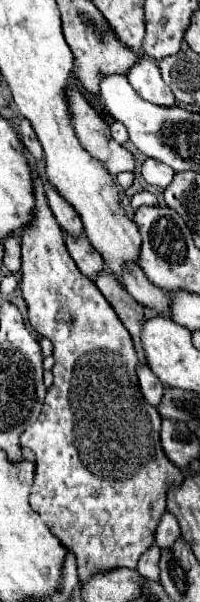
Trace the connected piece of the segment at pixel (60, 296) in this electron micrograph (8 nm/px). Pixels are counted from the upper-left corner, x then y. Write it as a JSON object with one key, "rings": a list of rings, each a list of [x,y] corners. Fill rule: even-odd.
{"rings":[[[34,172],[34,192],[36,192],[36,210],[34,210],[34,220],[30,226],[26,226],[22,230],[22,282],[20,282],[20,288],[22,288],[22,294],[24,294],[24,300],[28,304],[28,320],[32,324],[32,328],[40,334],[40,336],[46,336],[52,340],[54,344],[54,382],[52,386],[48,388],[48,394],[46,394],[46,400],[44,400],[44,406],[42,406],[42,412],[38,416],[38,420],[46,420],[46,486],[36,486],[38,494],[36,496],[30,496],[30,506],[34,512],[40,514],[40,518],[48,524],[48,528],[52,530],[54,536],[60,538],[60,542],[76,554],[76,560],[78,560],[78,576],[80,576],[80,582],[88,582],[96,572],[106,572],[106,570],[114,570],[114,568],[136,568],[138,564],[138,558],[154,544],[154,532],[160,524],[160,518],[162,514],[166,512],[166,492],[172,488],[172,486],[180,486],[184,482],[184,476],[180,472],[178,466],[174,466],[168,456],[164,454],[162,450],[162,444],[160,444],[160,414],[154,406],[150,406],[142,392],[140,392],[140,386],[138,386],[138,376],[136,376],[136,366],[138,366],[138,356],[136,356],[136,350],[132,346],[132,338],[128,334],[128,330],[124,328],[124,324],[120,322],[120,318],[116,316],[114,308],[108,304],[108,300],[102,296],[102,292],[96,288],[94,282],[86,280],[86,276],[82,276],[78,272],[78,266],[74,264],[74,260],[70,258],[70,254],[66,252],[66,244],[64,244],[64,232],[62,228],[58,226],[52,210],[48,208],[46,204],[46,198],[44,198],[44,188],[42,188],[42,178]]]}

